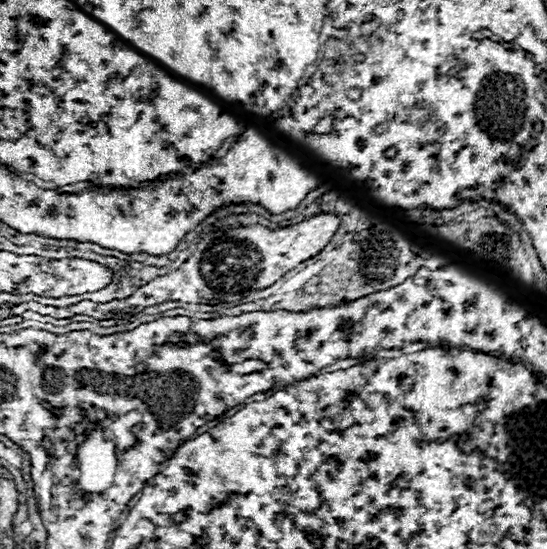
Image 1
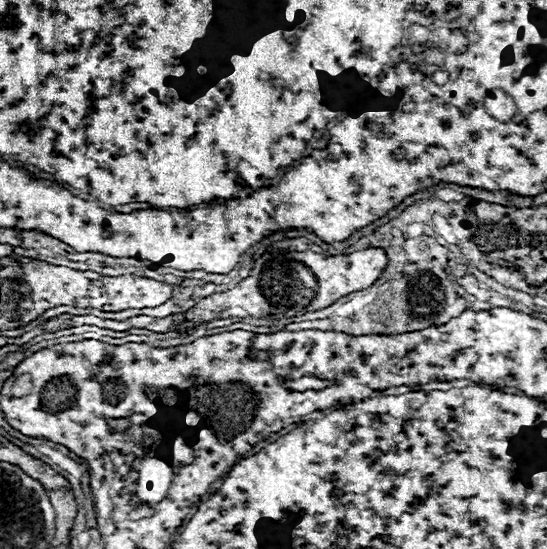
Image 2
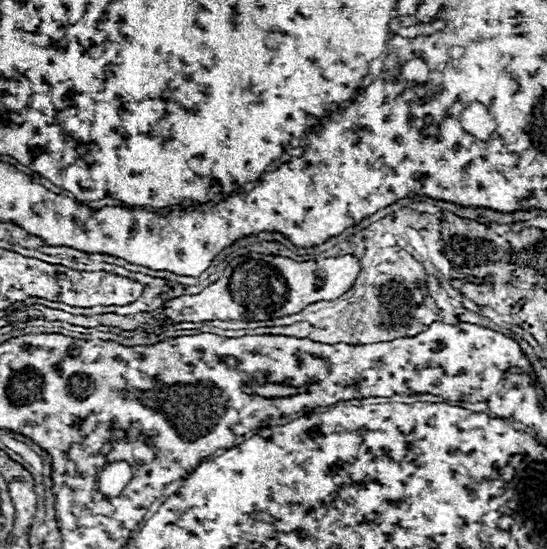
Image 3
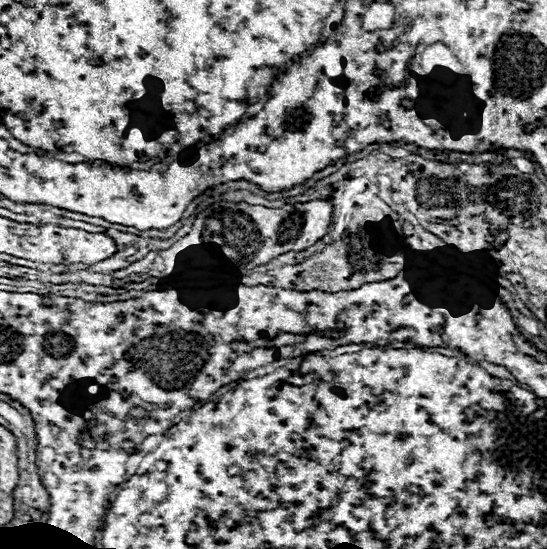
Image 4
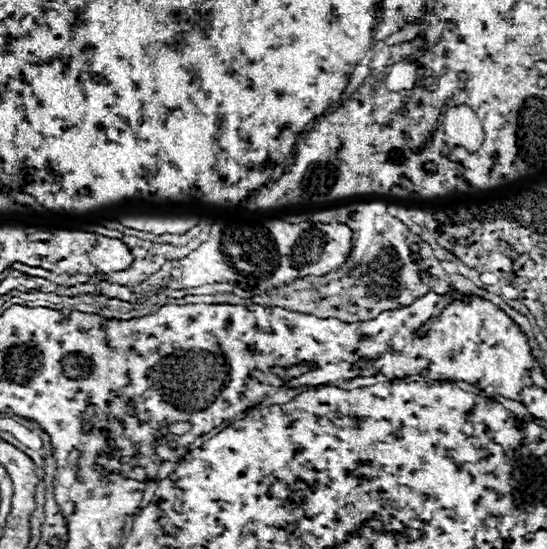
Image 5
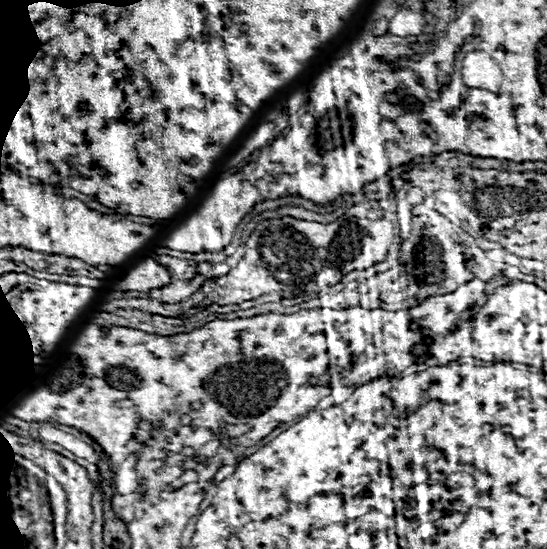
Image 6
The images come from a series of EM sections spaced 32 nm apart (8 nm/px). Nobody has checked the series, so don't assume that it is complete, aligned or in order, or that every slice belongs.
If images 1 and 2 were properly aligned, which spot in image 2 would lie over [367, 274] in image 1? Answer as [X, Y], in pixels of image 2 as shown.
[414, 311]

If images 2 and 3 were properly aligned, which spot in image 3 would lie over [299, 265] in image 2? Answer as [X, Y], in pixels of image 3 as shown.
[270, 270]

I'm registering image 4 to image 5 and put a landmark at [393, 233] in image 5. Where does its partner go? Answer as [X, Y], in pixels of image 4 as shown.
[375, 209]

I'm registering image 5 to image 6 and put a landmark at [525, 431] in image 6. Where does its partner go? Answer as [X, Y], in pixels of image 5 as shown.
[467, 457]

